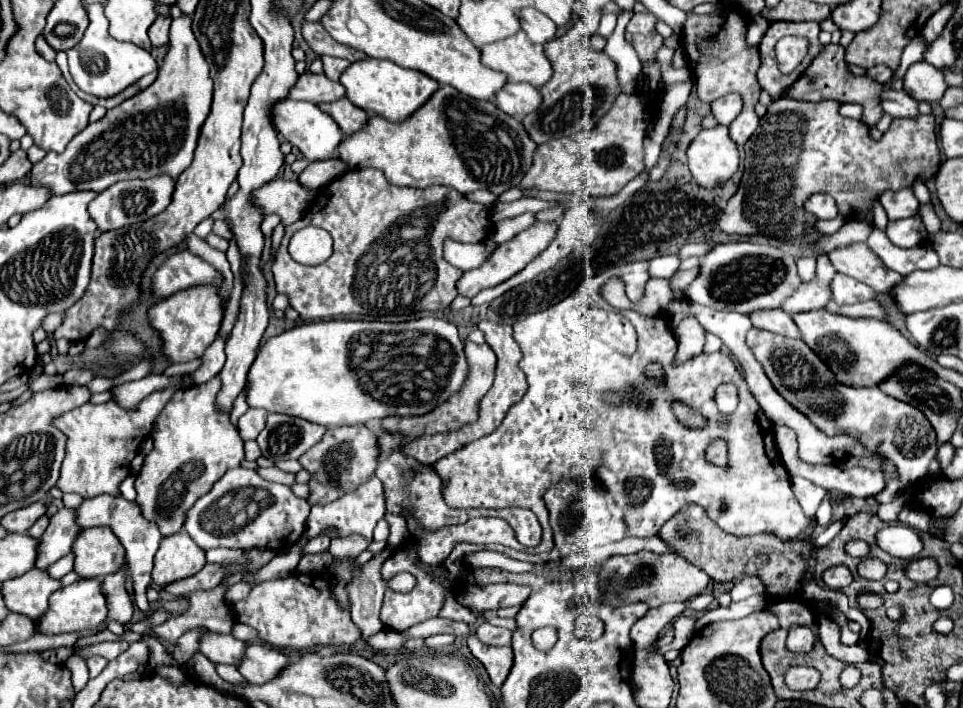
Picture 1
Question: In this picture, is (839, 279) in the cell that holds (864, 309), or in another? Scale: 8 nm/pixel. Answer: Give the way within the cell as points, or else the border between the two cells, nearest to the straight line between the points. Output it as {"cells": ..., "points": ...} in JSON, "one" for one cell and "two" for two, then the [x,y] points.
{"cells":"two","points":[[831,298],[833,298],[833,300],[838,305],[851,305],[861,303],[864,301],[874,300]]}

